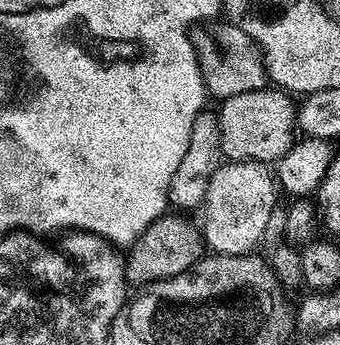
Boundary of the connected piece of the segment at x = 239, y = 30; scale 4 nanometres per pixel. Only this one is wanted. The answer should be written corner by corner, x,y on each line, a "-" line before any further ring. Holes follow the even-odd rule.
217,20
201,35
196,35
198,61
205,80
205,87
210,95
217,100
231,96
239,96
239,92
255,92
266,89
270,85
267,55
243,28
228,20
-
222,21
222,22
221,22
-
214,25
214,26
213,26
-
213,26
213,27
212,27

